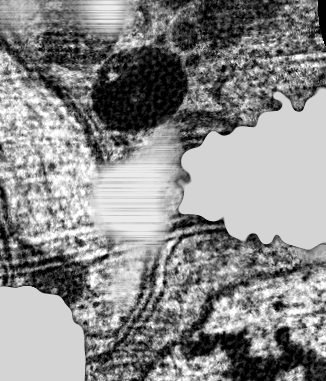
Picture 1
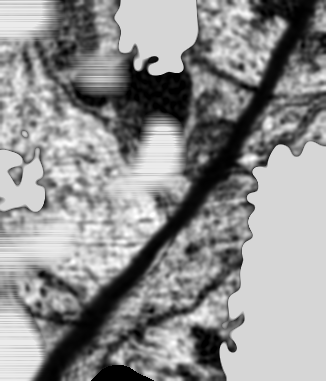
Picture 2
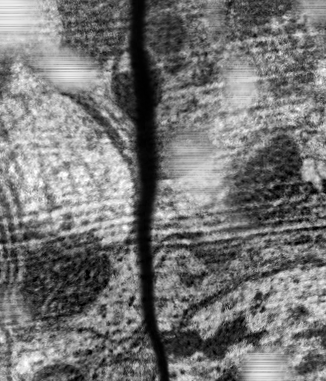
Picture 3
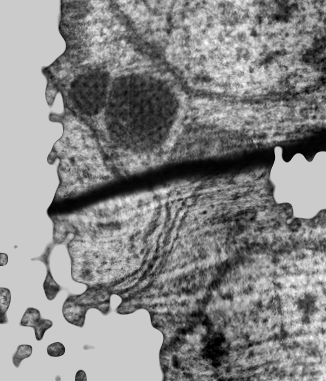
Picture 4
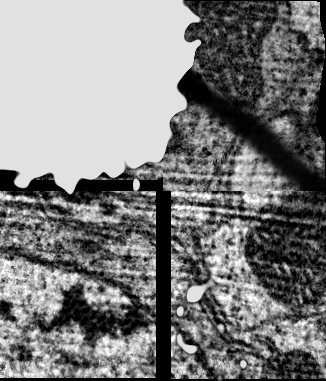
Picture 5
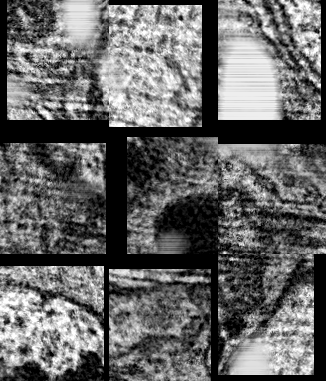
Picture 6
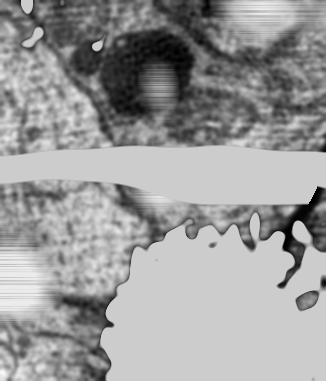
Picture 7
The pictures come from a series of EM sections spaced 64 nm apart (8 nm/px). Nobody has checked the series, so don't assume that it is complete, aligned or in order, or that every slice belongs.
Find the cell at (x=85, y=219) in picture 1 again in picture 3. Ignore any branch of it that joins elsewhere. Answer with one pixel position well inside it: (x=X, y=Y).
(x=66, y=171)

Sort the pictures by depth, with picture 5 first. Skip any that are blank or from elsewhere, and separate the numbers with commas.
5, 3, 1, 6, 7, 2, 4

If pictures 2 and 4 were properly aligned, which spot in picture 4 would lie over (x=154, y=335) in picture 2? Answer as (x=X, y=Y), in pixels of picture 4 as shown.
(x=178, y=346)

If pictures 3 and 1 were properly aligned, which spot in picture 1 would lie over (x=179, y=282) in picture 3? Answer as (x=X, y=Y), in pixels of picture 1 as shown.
(x=188, y=276)

